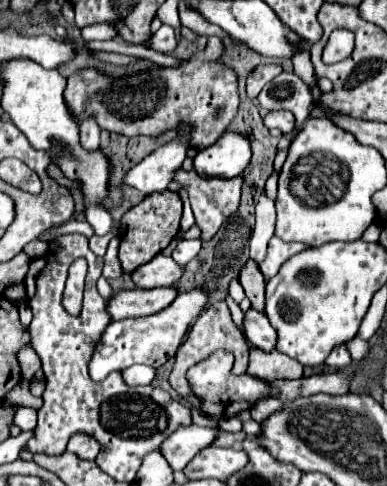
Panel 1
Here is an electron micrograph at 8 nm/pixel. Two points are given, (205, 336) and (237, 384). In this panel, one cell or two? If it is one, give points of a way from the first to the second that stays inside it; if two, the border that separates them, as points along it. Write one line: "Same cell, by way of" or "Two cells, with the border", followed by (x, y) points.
Two cells, with the border (199, 362), (211, 357), (217, 350), (228, 350), (234, 354), (234, 364), (231, 372), (234, 375), (247, 373)

